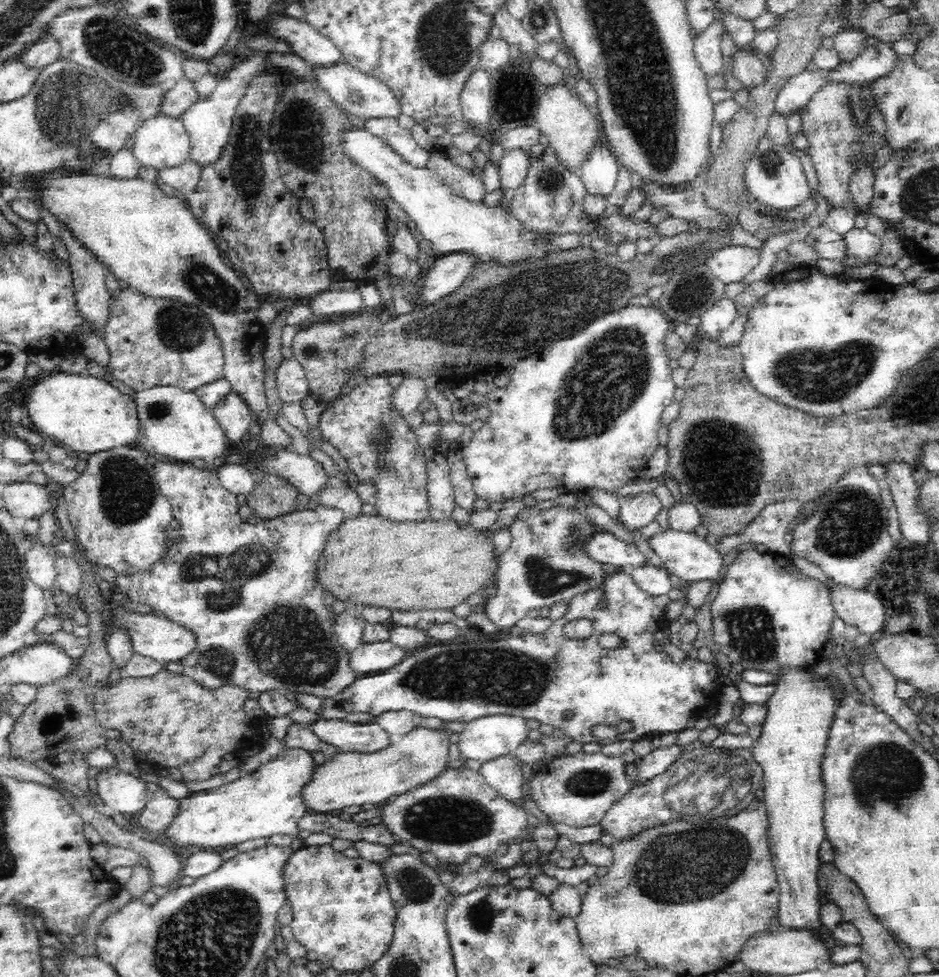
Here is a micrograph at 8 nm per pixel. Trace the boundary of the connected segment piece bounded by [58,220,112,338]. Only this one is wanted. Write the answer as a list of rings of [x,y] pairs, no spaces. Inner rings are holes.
[[[58,222],[60,225],[60,236],[62,236],[62,243],[65,250],[68,251],[70,260],[70,268],[73,274],[73,285],[74,293],[77,294],[77,304],[78,308],[81,309],[84,319],[88,319],[94,329],[96,329],[96,336],[103,338],[103,326],[110,316],[110,305],[111,305],[111,293],[108,292],[105,280],[107,278],[107,273],[109,272],[109,267],[102,264],[102,261],[86,248],[82,242],[79,242],[77,238],[74,237],[73,232],[65,222]]]

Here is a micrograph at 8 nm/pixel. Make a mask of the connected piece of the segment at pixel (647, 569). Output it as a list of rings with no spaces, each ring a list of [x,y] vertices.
[[[646,564],[642,567],[623,568],[626,574],[629,574],[633,581],[650,596],[664,596],[671,589],[670,573],[662,565]]]

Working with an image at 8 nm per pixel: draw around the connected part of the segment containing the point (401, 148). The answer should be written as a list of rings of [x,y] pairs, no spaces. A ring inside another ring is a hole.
[[[396,118],[366,120],[365,128],[370,134],[382,140],[391,152],[400,157],[406,165],[414,169],[427,170],[432,150],[426,151],[418,146],[410,130],[400,127]]]

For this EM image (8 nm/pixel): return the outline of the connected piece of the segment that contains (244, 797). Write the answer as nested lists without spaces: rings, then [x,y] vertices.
[[[284,746],[266,764],[242,775],[235,782],[196,792],[180,800],[180,814],[164,834],[175,848],[199,846],[212,850],[274,834],[299,838],[298,820],[310,812],[305,789],[314,781],[316,766],[308,749]]]

